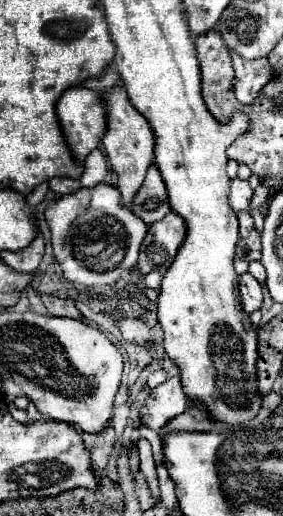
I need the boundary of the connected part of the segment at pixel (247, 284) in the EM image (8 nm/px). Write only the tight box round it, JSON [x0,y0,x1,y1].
[240,274,262,314]

